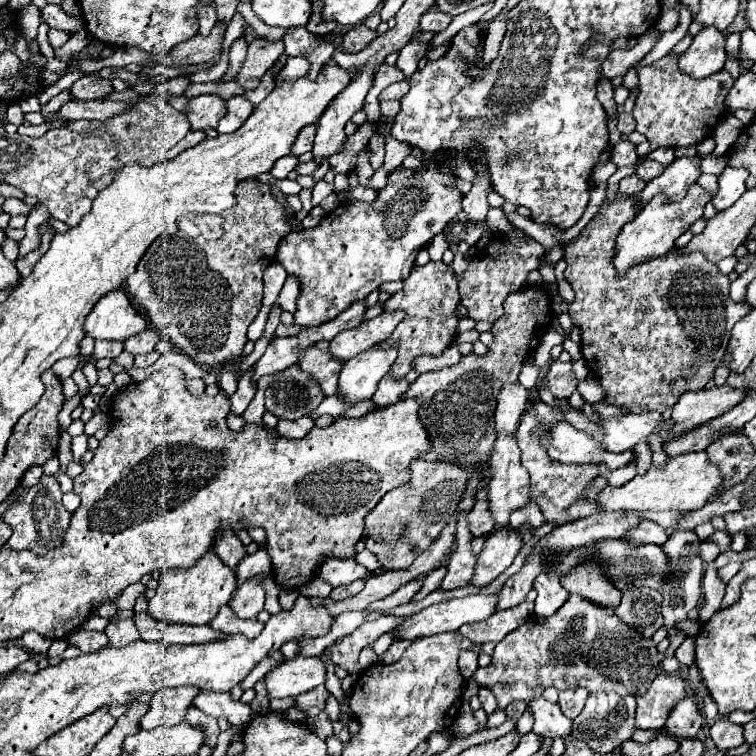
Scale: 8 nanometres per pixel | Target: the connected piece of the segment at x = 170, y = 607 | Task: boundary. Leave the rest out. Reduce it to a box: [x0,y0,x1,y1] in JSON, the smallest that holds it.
[148,552,236,624]

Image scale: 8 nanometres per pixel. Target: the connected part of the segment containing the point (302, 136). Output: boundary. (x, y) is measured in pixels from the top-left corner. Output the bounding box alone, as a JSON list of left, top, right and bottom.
[292,124,318,156]

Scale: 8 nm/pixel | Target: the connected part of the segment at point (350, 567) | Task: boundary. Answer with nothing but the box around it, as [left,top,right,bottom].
[320,558,368,586]

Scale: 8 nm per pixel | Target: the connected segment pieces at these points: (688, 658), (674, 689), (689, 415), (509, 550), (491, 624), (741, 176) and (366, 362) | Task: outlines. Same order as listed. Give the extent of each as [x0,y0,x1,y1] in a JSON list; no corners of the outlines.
[[675,637,695,666],[636,672,686,730],[672,386,746,434],[470,526,522,588],[459,600,534,644],[712,168,748,210],[338,346,398,402]]

